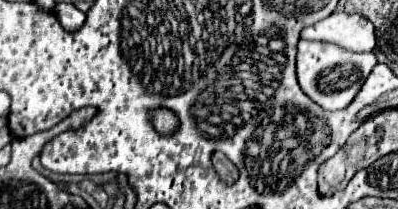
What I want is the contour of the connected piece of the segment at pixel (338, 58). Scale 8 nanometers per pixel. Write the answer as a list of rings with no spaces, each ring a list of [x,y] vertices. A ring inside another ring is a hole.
[[[303,39],[299,41],[299,51],[297,51],[299,85],[311,101],[315,101],[319,107],[327,111],[337,111],[347,107],[375,65],[377,59],[373,53],[353,53],[321,41],[303,41]]]

